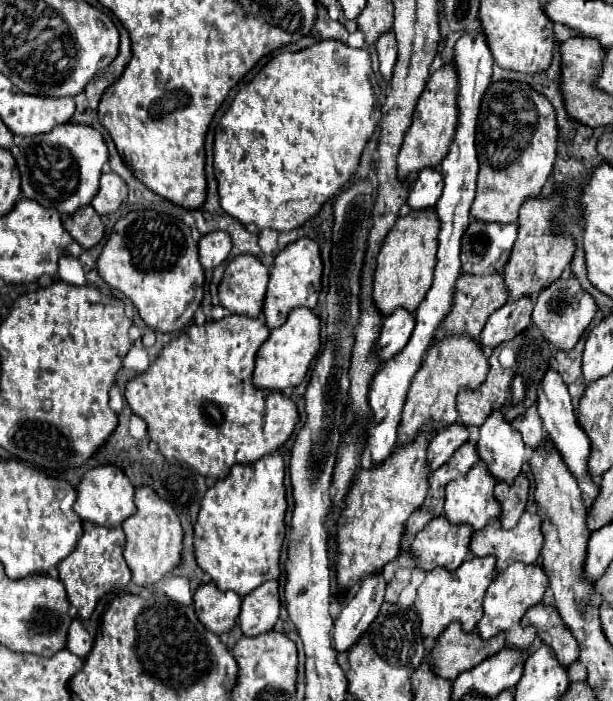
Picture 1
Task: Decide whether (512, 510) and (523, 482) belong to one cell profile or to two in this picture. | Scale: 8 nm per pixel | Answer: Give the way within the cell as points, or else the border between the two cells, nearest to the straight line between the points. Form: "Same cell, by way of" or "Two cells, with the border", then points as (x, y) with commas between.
Same cell, by way of (512, 496)

